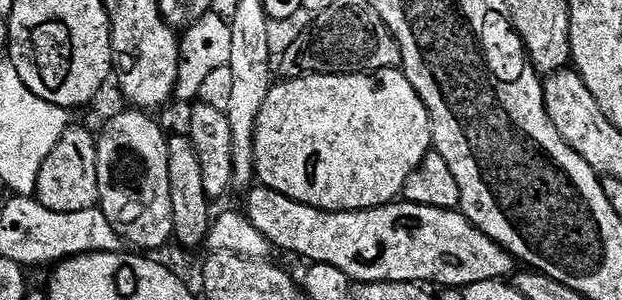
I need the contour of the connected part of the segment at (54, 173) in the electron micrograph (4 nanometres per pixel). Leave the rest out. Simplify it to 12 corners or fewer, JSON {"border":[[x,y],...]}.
{"border":[[71,126],[39,172],[53,211],[98,207],[99,140]]}

